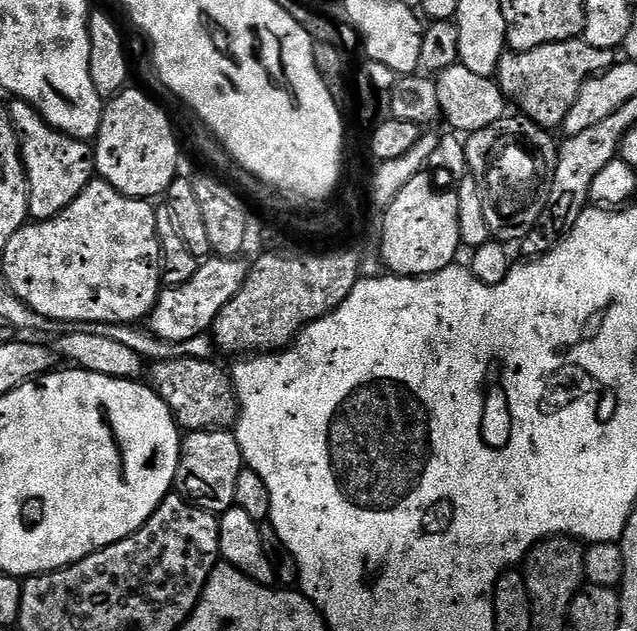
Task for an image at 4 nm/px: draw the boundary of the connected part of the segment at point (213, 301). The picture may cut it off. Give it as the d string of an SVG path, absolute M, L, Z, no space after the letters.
M211 256L198 266L196 275L188 283L180 283L163 288L158 295L158 302L148 318L148 326L162 341L171 346L188 339L209 334L214 328L216 315L228 307L230 300L244 287L244 279L250 273L250 265L242 262L241 256Z

